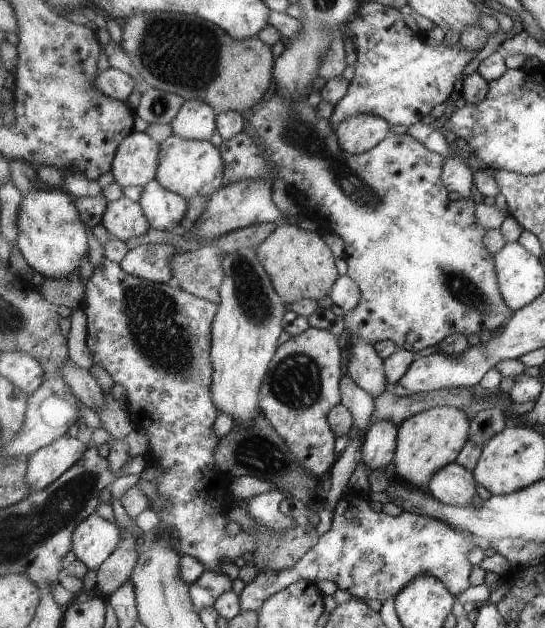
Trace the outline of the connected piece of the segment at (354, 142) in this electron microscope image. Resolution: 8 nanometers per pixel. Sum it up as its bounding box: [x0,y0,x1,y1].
[336,114,391,154]

